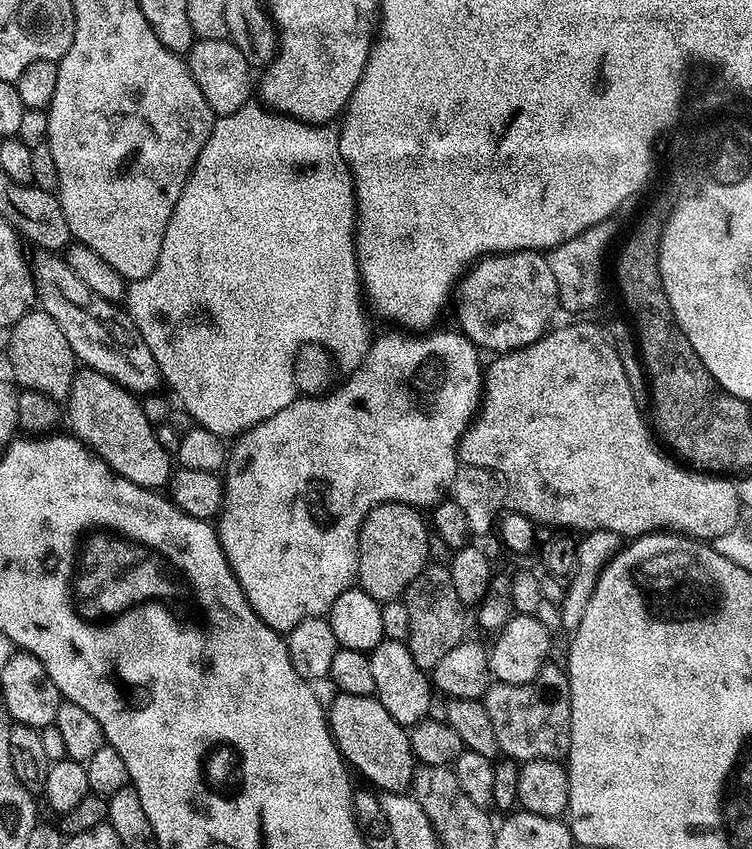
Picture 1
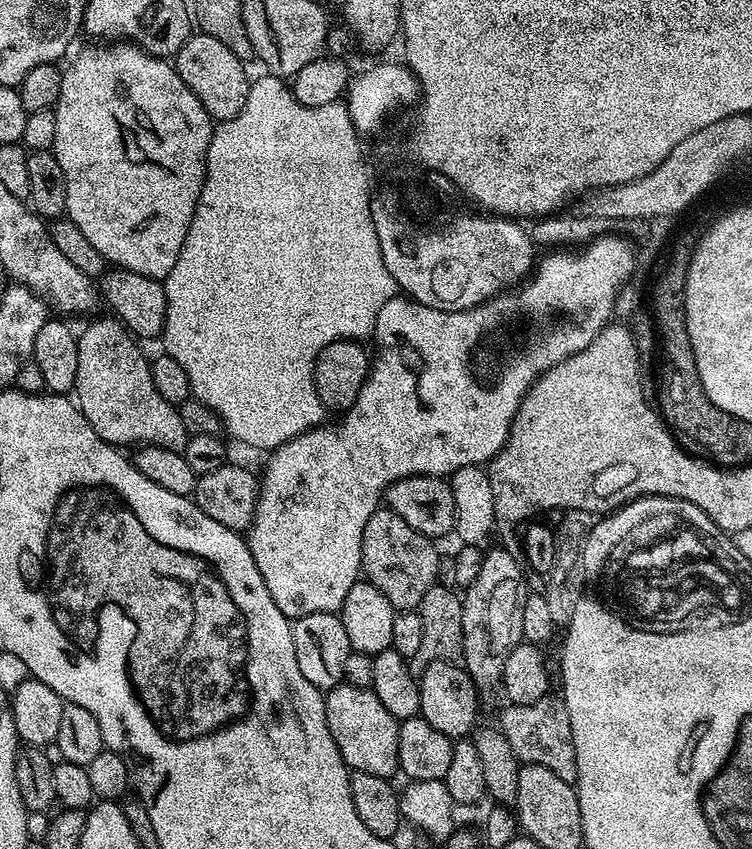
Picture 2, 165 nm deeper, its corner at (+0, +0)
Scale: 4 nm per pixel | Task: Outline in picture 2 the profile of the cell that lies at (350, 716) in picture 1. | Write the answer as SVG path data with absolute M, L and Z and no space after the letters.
M343 682L327 689L324 713L336 748L342 754L344 765L352 772L378 774L389 778L397 775L400 767L398 740L400 724L395 716L378 702L371 688L355 688Z

